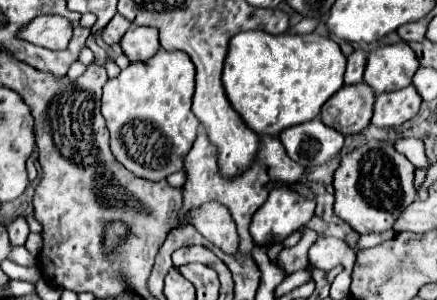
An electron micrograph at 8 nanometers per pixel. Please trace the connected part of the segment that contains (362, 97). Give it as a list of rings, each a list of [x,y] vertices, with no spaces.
[[[365,82],[339,88],[321,108],[319,120],[343,136],[365,130],[373,116],[375,92]]]

